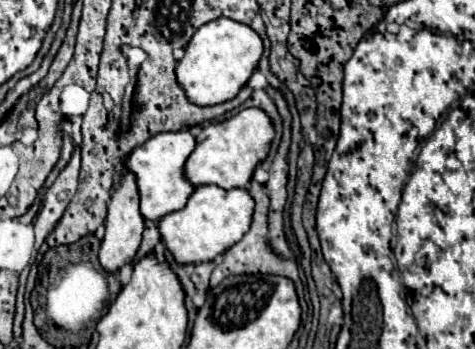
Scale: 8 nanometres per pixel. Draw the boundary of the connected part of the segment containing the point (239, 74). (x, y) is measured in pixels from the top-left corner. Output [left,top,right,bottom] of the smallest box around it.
[175,17,263,107]

